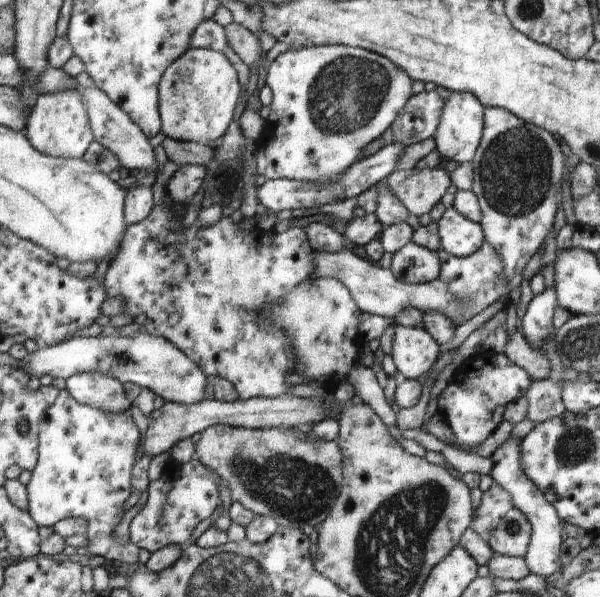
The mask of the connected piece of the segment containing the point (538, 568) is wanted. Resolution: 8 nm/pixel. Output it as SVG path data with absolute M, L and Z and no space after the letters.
M507 440L507 442L501 444L491 455L493 466L489 475L497 486L507 490L507 494L511 494L511 504L517 510L521 510L533 525L529 550L526 552L524 559L530 574L547 578L561 568L560 555L562 554L561 542L563 542L561 532L563 532L563 528L561 528L561 520L559 520L560 516L557 509L550 501L546 500L545 494L526 476L521 444L522 442L519 440Z

